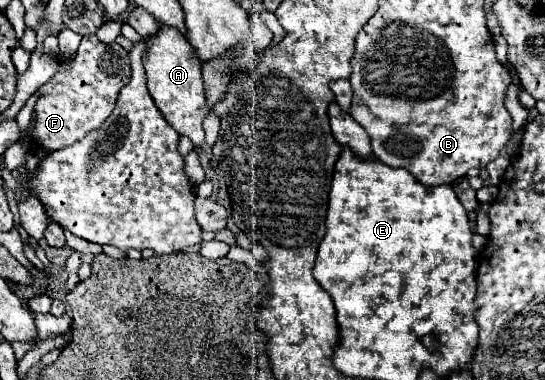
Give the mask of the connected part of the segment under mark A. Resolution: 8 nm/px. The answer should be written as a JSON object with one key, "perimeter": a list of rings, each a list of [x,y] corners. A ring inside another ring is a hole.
{"perimeter":[[[160,28],[156,36],[146,40],[146,52],[142,58],[146,78],[148,78],[148,92],[154,98],[158,110],[166,118],[166,122],[180,132],[180,136],[188,136],[192,144],[198,148],[204,142],[204,128],[202,120],[208,116],[208,100],[204,92],[204,80],[202,80],[202,62],[198,62],[198,56],[194,54],[194,48],[184,40],[176,28]]]}

